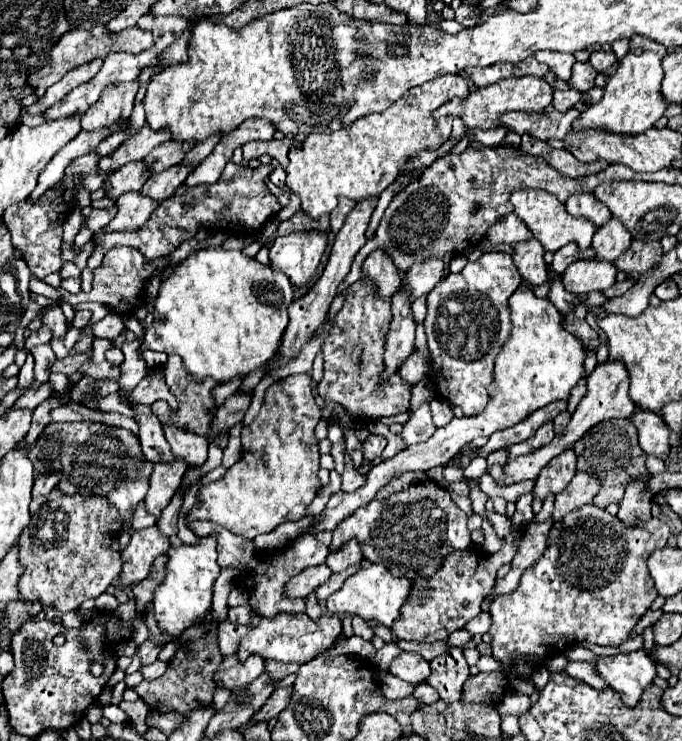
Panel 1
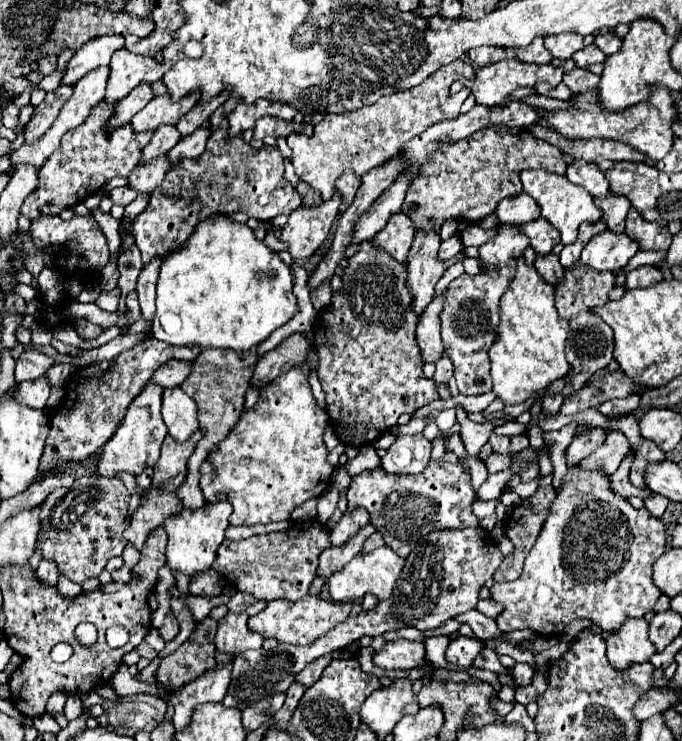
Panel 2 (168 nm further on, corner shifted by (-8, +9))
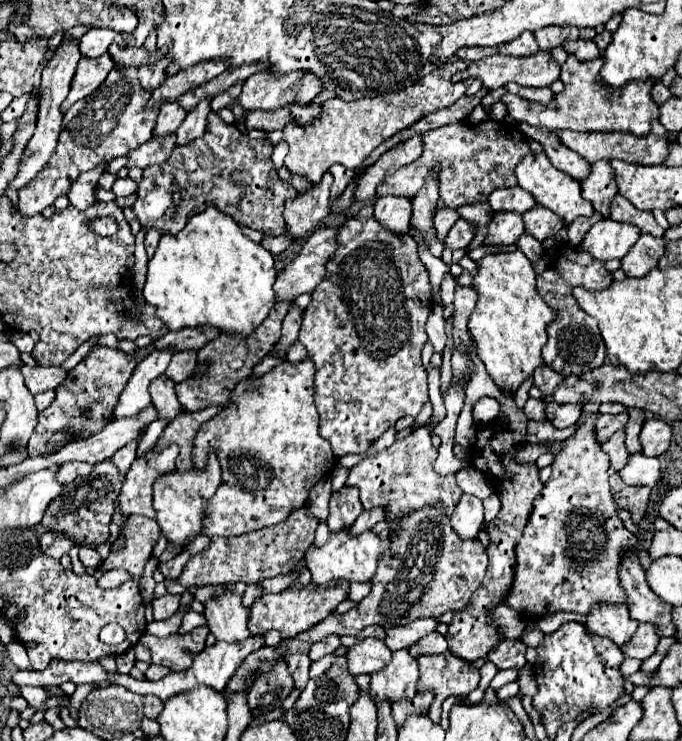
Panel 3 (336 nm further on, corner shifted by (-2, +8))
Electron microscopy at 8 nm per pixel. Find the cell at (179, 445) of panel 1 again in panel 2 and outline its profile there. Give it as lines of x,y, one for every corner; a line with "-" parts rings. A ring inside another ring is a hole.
178,386
164,390
164,394
162,394
162,420
168,428
168,434
174,440
178,440
178,442
188,440
198,430
194,400
188,394
184,394

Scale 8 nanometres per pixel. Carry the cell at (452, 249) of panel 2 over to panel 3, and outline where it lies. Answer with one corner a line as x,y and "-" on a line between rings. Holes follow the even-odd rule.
458,219
456,225
448,231
444,245
446,245
448,249
452,249
452,251
456,251
456,249
466,249
466,247
470,245
472,237
474,237
474,231
476,231
476,229
474,229
468,221

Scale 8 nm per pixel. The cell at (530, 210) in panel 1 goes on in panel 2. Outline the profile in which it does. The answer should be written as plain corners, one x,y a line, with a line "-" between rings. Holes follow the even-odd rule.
524,170
520,174
520,180
524,184
524,192
530,194
538,202
538,206
542,210
542,216
554,228
558,228
558,232
562,236
562,244
572,244
576,240
578,226
582,222
600,220
600,210
594,204
592,196
586,190
582,190
580,186
574,186
566,176
558,176
558,174
546,172
546,170

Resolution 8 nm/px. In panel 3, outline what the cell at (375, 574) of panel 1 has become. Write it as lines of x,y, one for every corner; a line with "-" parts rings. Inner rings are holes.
346,529
340,533
330,533
326,547
322,547
322,549
310,547
310,551
306,553
312,581
320,587
324,587
328,583
370,583
374,579
378,563
382,561
388,547
390,547
390,541
376,537
372,531
366,531
358,537
348,535

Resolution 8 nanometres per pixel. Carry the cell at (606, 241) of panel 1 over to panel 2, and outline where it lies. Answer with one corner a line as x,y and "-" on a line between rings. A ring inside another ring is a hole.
610,192
606,194
606,198
594,198
594,204
602,210
602,220
606,220
612,232
624,232
626,214
630,210
628,198
622,198

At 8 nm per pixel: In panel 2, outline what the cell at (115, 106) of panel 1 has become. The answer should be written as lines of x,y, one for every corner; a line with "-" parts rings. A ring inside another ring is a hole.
122,48
114,52
114,58
110,62
110,80
108,80
104,100
120,102
140,82
160,80
164,72
166,72
166,66
162,68
162,62
158,62
156,58
132,54

